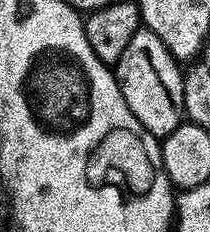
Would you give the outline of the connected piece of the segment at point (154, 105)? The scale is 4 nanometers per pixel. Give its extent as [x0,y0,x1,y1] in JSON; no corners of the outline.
[113,27,185,138]

